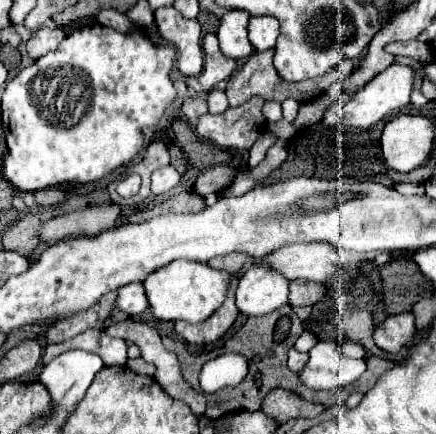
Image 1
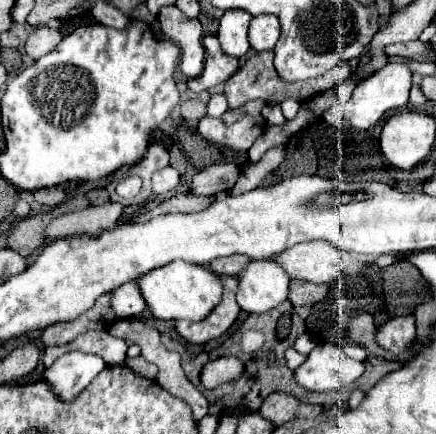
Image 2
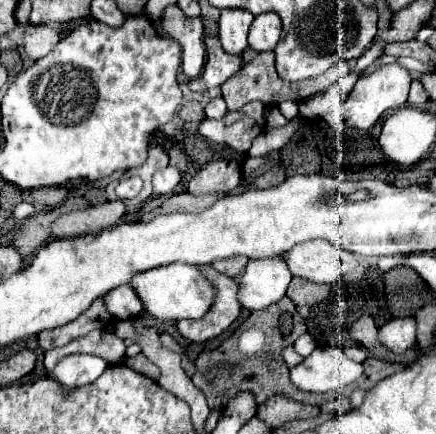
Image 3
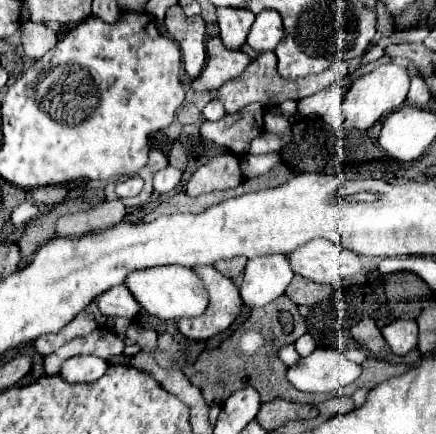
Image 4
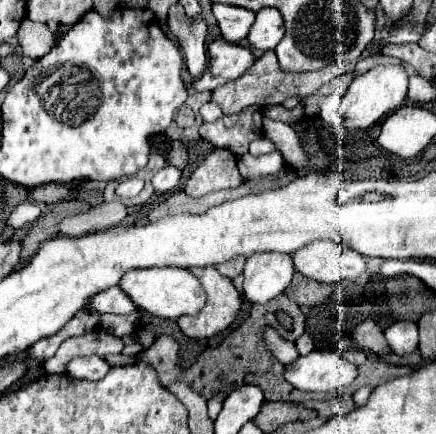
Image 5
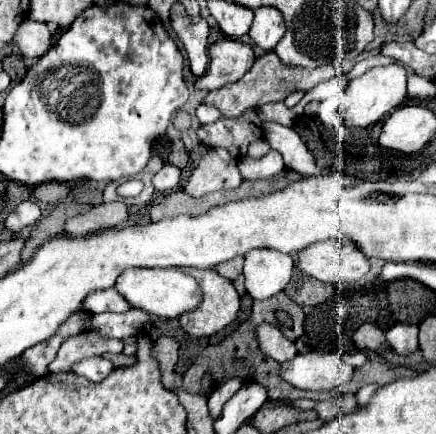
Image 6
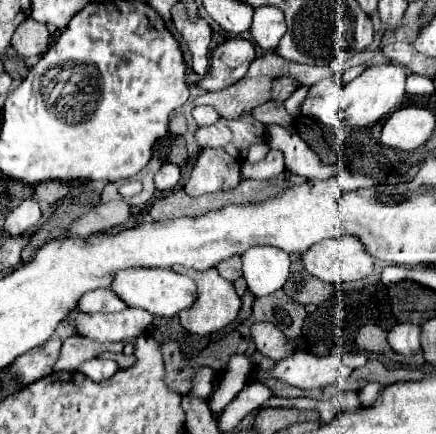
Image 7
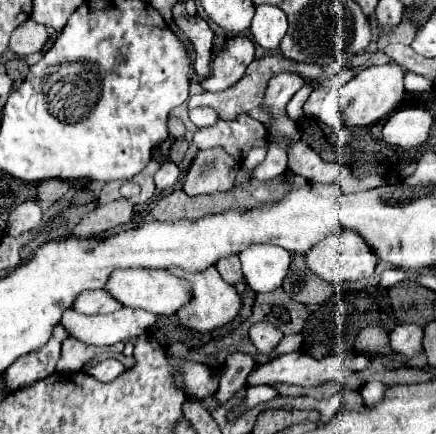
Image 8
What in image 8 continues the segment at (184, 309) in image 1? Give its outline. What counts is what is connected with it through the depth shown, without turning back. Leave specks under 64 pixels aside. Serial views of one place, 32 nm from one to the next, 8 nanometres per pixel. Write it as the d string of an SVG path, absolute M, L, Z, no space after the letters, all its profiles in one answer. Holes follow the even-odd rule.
M116 270L108 278L104 290L128 308L142 308L152 314L174 314L190 300L190 284L184 278L172 276L166 270Z

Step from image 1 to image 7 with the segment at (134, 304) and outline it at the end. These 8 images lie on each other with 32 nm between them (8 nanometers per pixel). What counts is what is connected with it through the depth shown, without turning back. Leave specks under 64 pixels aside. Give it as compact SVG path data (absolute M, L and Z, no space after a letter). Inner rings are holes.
M108 288L96 290L96 292L86 292L80 298L80 304L76 306L78 312L84 314L96 314L96 312L120 312L124 310L124 302L116 298L116 294Z

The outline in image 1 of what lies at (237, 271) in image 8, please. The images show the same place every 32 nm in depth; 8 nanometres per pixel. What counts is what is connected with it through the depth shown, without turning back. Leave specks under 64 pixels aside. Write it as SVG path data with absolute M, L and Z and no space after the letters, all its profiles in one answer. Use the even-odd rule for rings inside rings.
M236 252L236 254L212 258L208 264L210 264L212 268L220 268L220 270L224 270L224 272L242 272L250 262L252 262L252 260L250 260L248 254Z

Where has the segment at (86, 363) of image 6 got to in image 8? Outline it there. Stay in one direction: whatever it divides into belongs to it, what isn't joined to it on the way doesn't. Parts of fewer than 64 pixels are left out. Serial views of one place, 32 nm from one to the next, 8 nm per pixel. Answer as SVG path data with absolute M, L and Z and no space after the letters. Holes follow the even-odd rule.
M106 358L102 362L98 362L96 366L92 366L90 370L86 370L90 376L94 376L96 380L100 382L106 382L106 380L116 380L118 376L124 374L124 364L118 362L116 358Z

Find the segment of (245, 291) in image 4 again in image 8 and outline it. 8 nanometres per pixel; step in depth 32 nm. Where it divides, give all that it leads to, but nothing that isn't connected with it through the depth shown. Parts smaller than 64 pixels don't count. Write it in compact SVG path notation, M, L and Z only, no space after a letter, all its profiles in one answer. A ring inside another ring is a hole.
M250 244L238 254L242 272L254 292L270 292L278 288L288 274L290 252L274 244Z

